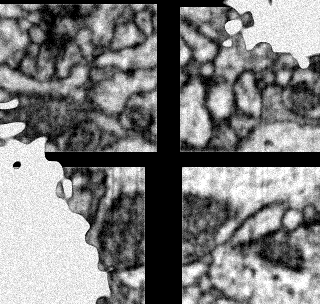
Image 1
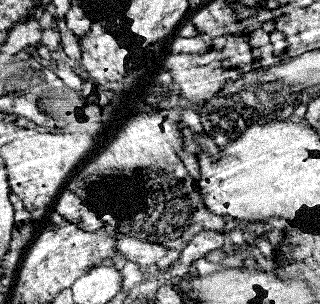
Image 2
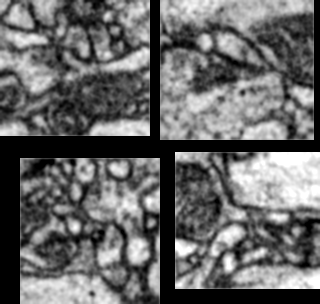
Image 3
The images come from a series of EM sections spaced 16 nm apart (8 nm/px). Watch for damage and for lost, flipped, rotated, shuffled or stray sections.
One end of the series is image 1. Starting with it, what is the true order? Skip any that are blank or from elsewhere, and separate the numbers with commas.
1, 3, 2

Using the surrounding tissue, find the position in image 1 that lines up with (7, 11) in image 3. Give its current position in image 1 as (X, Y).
(139, 30)

